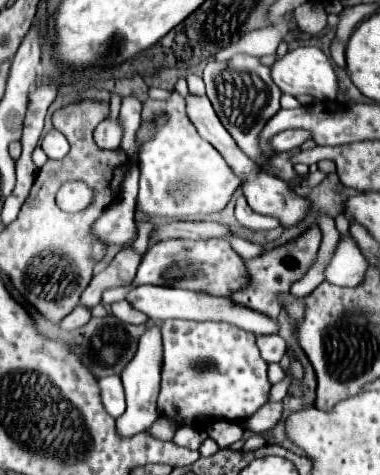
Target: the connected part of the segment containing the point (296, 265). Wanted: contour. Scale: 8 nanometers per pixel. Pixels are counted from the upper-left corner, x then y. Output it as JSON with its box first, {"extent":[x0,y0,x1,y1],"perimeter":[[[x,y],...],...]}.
{"extent":[229,224,321,318],"perimeter":[[[313,224],[309,230],[305,230],[297,238],[289,240],[287,244],[277,246],[273,250],[263,250],[261,256],[251,258],[251,260],[245,260],[249,282],[241,290],[233,292],[229,298],[235,304],[241,304],[241,306],[245,306],[249,310],[255,310],[259,314],[265,314],[269,318],[277,318],[279,312],[281,312],[281,304],[277,300],[277,294],[279,292],[287,292],[291,288],[291,284],[297,282],[309,270],[309,266],[317,258],[319,244],[321,244],[321,230],[319,230],[317,224]]]}

